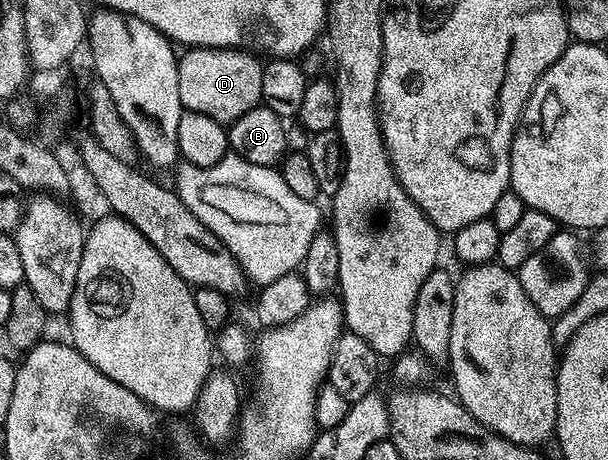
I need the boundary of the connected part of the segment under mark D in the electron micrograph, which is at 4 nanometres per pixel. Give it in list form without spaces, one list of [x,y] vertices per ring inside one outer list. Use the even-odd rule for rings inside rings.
[[[188,48],[185,53],[176,62],[178,98],[185,112],[206,114],[227,126],[261,103],[264,64],[253,53],[239,48]]]

